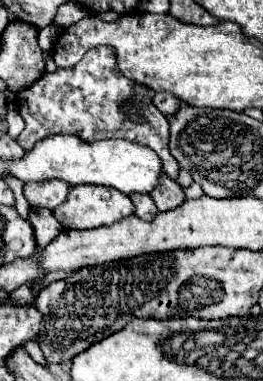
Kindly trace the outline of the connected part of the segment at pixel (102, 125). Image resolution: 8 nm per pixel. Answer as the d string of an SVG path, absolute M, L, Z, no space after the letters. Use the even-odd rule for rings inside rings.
M95 47L71 69L45 73L31 87L17 93L19 113L25 119L25 129L17 137L23 149L31 149L35 141L51 133L75 133L83 141L127 139L151 147L163 161L165 173L177 177L177 161L169 153L169 121L161 111L151 109L151 91L125 79L117 67L115 53L109 47ZM129 111L139 111L139 119L129 117Z

